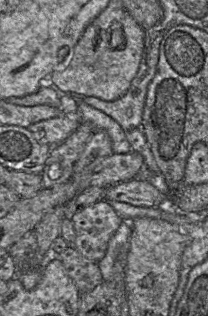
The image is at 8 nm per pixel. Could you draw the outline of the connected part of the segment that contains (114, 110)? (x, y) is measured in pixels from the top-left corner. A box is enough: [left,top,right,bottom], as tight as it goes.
[84,32,163,131]

